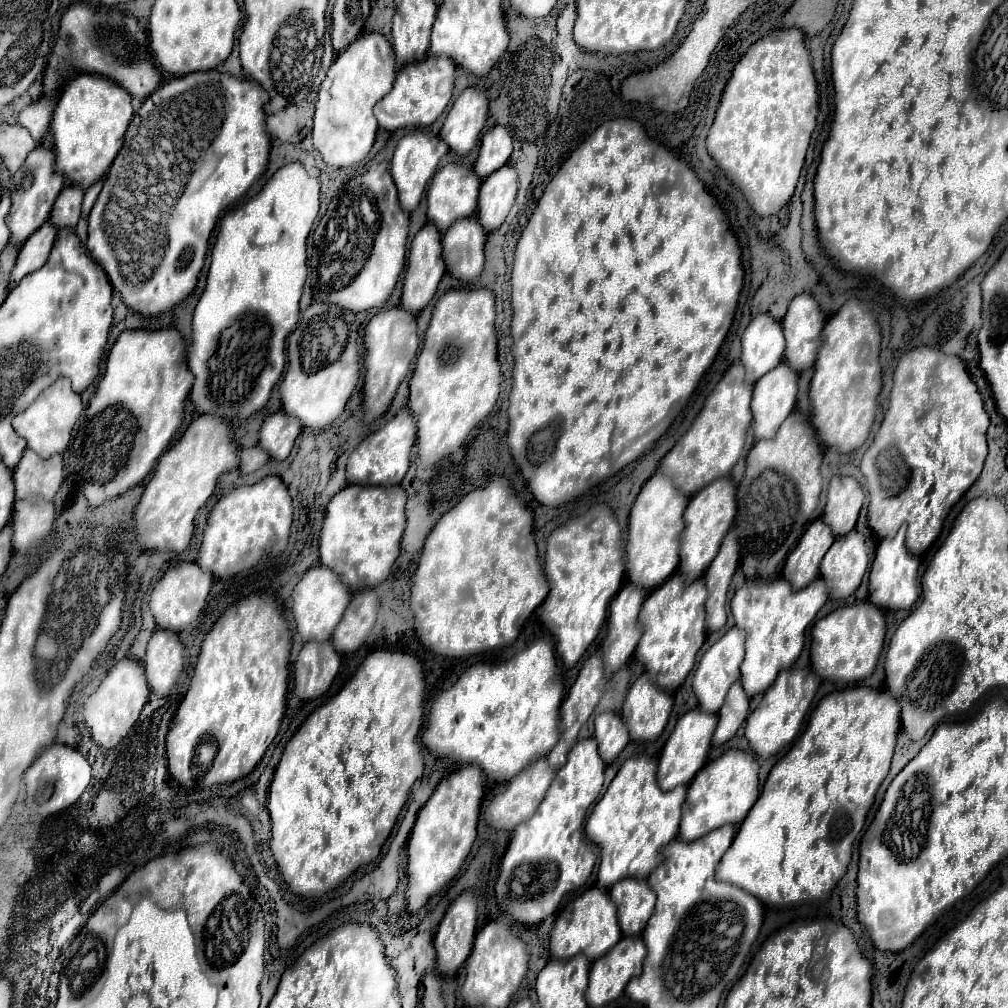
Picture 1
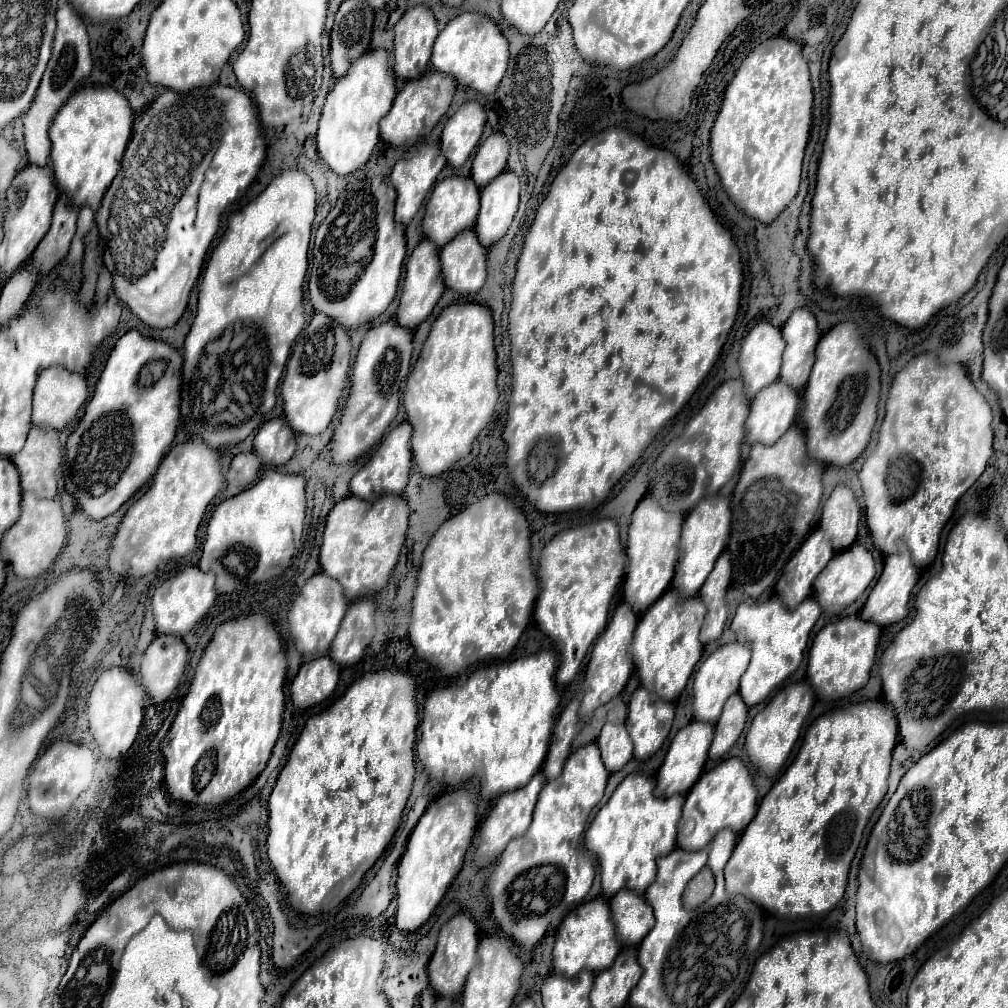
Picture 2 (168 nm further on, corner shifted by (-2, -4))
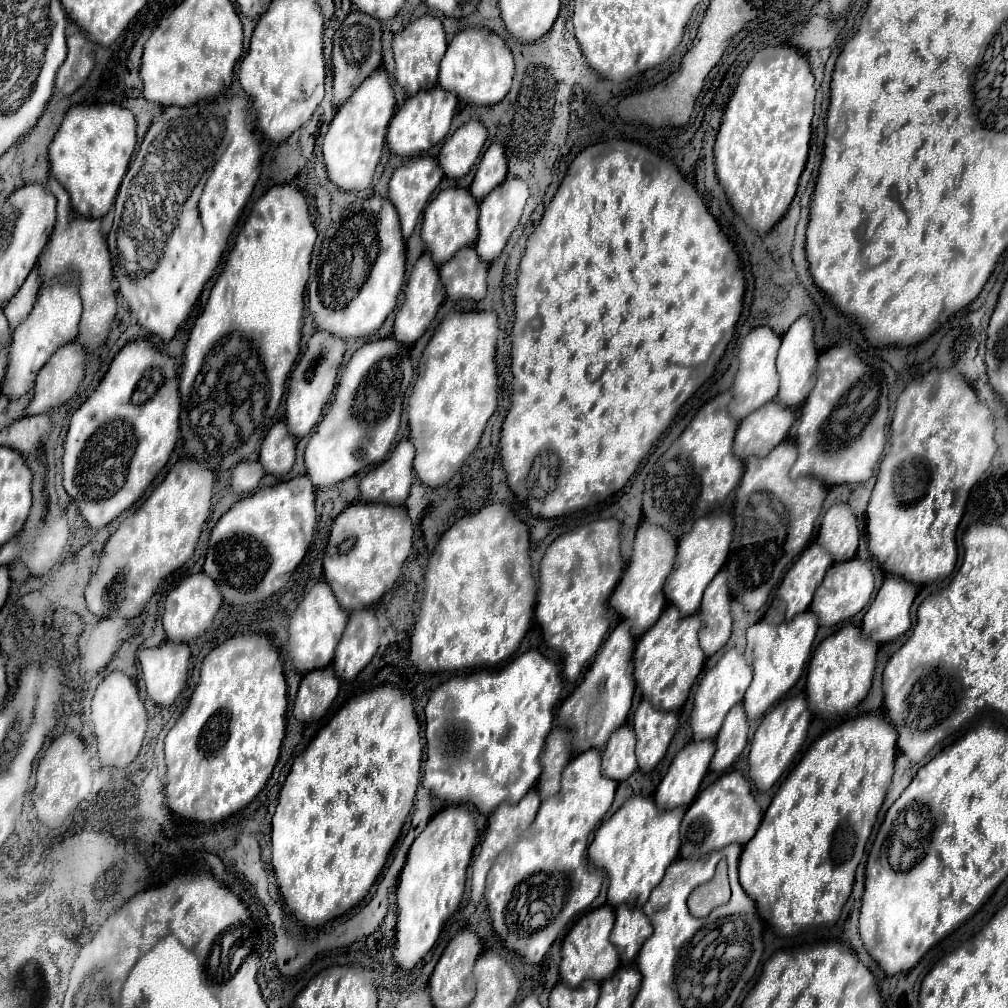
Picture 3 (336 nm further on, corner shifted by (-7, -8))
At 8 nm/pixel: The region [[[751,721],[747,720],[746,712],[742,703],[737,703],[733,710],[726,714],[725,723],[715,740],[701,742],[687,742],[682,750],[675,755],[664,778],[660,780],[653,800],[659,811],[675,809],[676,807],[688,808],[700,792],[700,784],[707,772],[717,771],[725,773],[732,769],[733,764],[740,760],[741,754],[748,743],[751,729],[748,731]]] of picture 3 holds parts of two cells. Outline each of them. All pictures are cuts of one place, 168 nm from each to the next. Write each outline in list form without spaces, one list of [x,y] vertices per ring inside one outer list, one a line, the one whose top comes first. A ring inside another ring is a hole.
[[[737,703],[737,706],[726,714],[725,723],[715,737],[716,752],[709,765],[710,772],[725,773],[740,760],[751,733],[751,729],[748,731],[748,725],[751,725],[751,721],[747,720],[743,704]]]
[[[704,740],[701,742],[687,742],[682,750],[675,755],[664,778],[660,780],[653,800],[659,811],[675,809],[676,807],[688,808],[700,792],[700,784],[704,776],[709,772],[712,756],[716,752],[715,740]]]

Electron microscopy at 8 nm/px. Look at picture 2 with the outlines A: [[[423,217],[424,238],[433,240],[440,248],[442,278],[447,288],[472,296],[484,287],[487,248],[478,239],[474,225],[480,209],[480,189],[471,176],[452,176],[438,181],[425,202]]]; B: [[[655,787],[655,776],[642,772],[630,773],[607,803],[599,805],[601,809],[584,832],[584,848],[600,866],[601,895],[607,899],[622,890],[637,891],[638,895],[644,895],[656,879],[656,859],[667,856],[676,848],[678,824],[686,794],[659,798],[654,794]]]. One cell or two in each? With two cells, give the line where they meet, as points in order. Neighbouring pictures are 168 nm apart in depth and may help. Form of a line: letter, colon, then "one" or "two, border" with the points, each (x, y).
A: two, border (473, 228), (469, 227), (461, 230), (440, 248)
B: one

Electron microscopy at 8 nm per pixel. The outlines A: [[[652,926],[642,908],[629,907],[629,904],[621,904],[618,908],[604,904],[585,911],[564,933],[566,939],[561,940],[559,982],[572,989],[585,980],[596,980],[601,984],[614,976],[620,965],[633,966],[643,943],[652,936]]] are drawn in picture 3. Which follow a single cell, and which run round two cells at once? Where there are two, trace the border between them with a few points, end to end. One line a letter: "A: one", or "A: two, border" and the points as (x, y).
A: two, border (615, 908), (614, 922), (608, 937), (617, 950), (621, 964)

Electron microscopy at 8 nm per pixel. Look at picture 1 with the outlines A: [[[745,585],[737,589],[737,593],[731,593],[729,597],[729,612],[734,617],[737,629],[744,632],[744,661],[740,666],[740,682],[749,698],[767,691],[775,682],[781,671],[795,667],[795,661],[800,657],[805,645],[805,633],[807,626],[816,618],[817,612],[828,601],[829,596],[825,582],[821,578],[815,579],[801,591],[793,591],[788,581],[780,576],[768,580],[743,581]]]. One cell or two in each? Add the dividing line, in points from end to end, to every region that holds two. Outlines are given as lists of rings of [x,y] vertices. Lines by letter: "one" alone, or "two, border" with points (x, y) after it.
A: one

